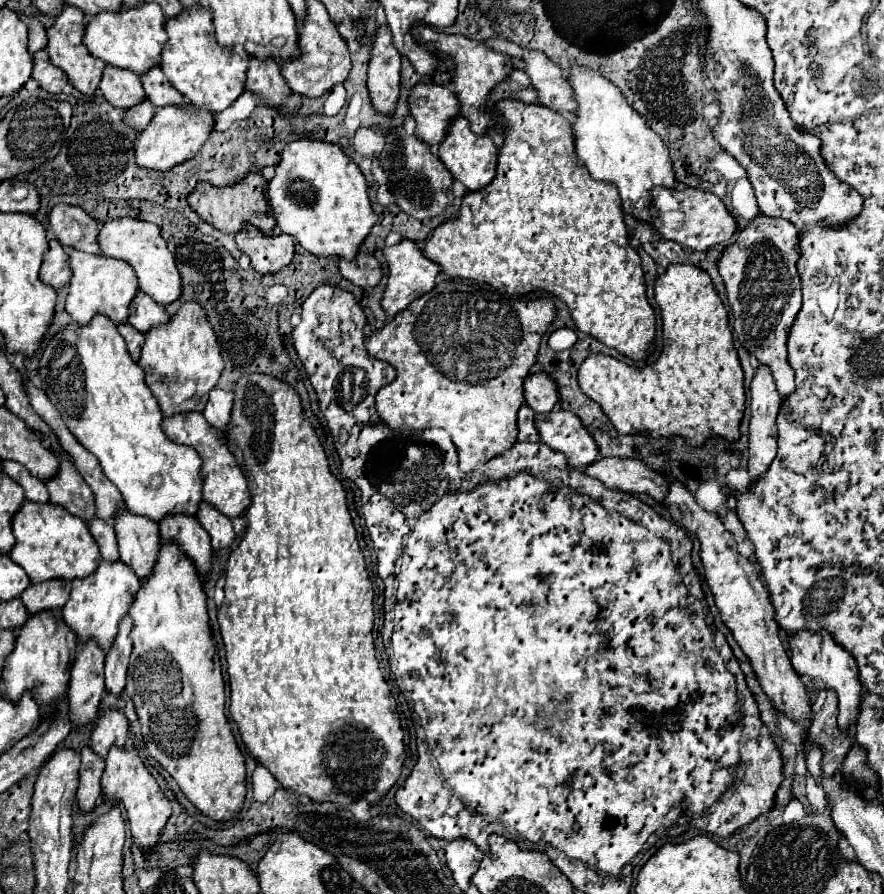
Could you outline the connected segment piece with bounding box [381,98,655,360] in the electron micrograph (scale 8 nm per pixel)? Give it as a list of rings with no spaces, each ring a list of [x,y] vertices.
[[[511,98],[497,102],[495,112],[505,124],[505,142],[499,150],[495,178],[481,190],[465,192],[459,216],[439,224],[421,250],[411,240],[383,248],[389,268],[389,280],[381,300],[383,310],[395,316],[415,298],[427,294],[435,286],[439,264],[451,278],[471,278],[479,284],[493,286],[506,296],[519,296],[531,290],[551,292],[567,304],[577,330],[587,332],[633,360],[641,360],[655,336],[655,312],[645,296],[641,260],[627,240],[617,188],[603,180],[593,180],[583,162],[575,156],[569,118],[547,106],[525,104]]]

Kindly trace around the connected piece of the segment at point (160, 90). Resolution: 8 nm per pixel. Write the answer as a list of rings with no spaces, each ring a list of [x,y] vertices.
[[[157,66],[157,68],[151,68],[151,72],[145,72],[143,76],[139,76],[149,100],[155,104],[155,106],[167,106],[167,104],[185,104],[185,98],[181,92],[177,92],[167,76],[163,76],[163,70]]]

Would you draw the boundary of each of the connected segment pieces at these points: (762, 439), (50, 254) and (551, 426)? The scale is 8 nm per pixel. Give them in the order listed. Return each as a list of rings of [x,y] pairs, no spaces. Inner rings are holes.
[[[759,364],[751,386],[749,386],[749,394],[751,394],[751,422],[749,422],[749,478],[755,480],[759,478],[765,468],[769,468],[769,464],[773,462],[775,454],[777,454],[777,426],[775,426],[775,418],[781,406],[781,396],[775,388],[775,380],[771,376],[771,370],[765,364]]]
[[[59,240],[49,242],[49,250],[43,254],[43,264],[41,264],[41,270],[39,270],[39,278],[55,290],[69,284],[71,268],[67,264],[67,252],[59,244]]]
[[[553,410],[535,416],[535,428],[543,444],[561,452],[571,468],[585,468],[597,460],[599,450],[581,420],[569,410]]]

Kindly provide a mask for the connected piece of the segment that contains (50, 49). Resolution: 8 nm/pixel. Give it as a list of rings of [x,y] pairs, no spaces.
[[[63,6],[61,14],[55,16],[55,22],[51,28],[47,28],[47,36],[49,36],[49,44],[47,44],[47,54],[51,58],[51,64],[61,68],[69,82],[81,92],[81,94],[95,94],[101,74],[103,74],[103,64],[101,60],[95,60],[95,56],[91,56],[91,52],[85,48],[85,44],[81,42],[83,38],[83,30],[85,30],[85,14],[75,8],[75,6]]]

